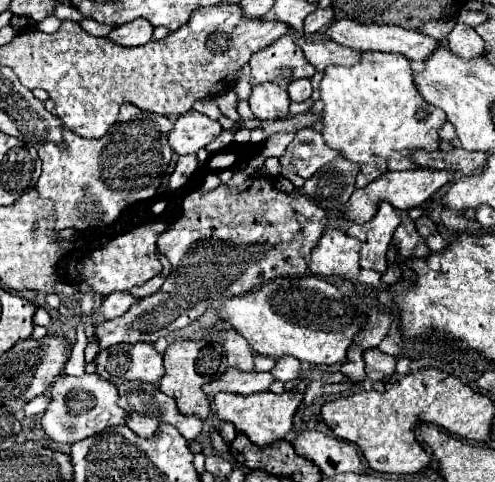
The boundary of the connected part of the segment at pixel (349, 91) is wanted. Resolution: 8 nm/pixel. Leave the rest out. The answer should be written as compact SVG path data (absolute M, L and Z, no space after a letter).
M364 52L364 58L356 66L330 66L320 82L320 98L324 100L324 130L322 136L326 144L338 150L346 160L356 164L368 164L370 156L382 158L406 158L416 150L436 152L440 150L438 130L446 122L446 114L434 106L430 106L418 92L412 80L410 60L398 54L382 54L382 52Z

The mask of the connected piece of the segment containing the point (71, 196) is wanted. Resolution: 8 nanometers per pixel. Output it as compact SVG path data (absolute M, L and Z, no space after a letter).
M122 104L116 124L100 140L86 140L66 130L68 150L44 144L38 150L42 176L36 190L56 204L56 228L98 230L110 226L120 212L136 202L152 198L170 164L168 132L174 124L160 114L142 112L132 104Z

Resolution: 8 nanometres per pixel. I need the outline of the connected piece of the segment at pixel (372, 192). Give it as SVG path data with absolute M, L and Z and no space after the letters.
M426 168L404 170L404 172L386 172L382 178L374 180L372 184L354 190L354 194L350 196L348 208L344 212L344 218L350 222L356 222L356 224L366 224L378 212L380 202L390 202L398 210L410 210L410 208L426 202L438 188L442 188L446 182L454 180L454 176L456 176L456 172L428 172Z

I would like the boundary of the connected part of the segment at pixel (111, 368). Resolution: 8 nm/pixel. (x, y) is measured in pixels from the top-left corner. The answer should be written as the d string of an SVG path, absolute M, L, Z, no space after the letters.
M148 342L116 344L100 350L94 360L96 374L112 384L140 380L156 384L164 376L162 356Z

